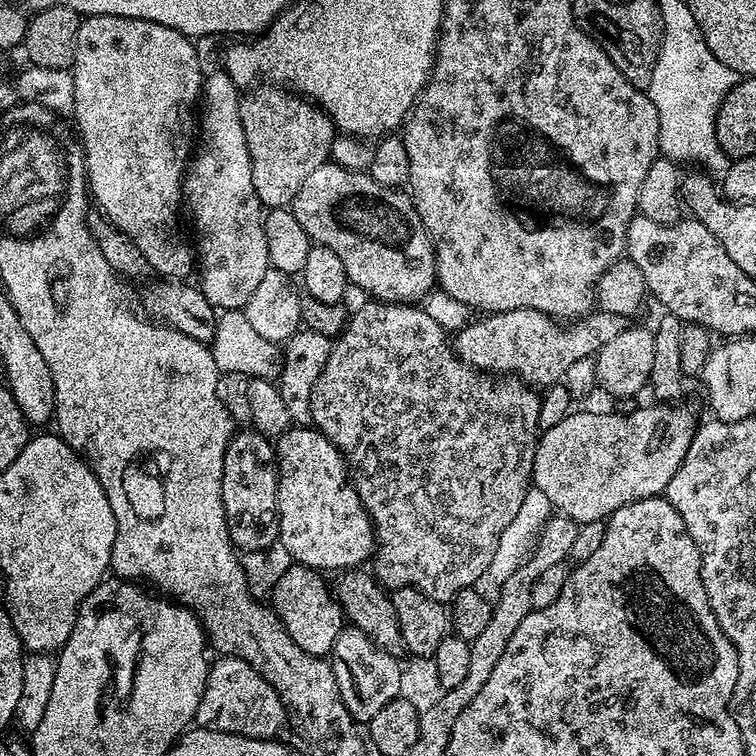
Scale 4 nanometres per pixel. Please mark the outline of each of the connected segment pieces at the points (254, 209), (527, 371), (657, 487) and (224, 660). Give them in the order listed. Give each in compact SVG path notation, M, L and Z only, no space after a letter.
M217 70L203 77L202 80L202 112L204 108L204 117L198 120L198 147L195 149L194 155L191 157L190 163L187 165L184 173L184 190L182 193L183 203L186 208L192 211L192 220L196 223L196 240L198 245L198 276L200 272L200 280L198 279L198 287L202 294L206 294L206 298L212 303L212 307L217 310L240 310L243 309L247 300L250 298L254 290L258 287L258 282L262 280L262 276L269 270L268 251L266 250L266 234L264 233L264 212L258 194L254 190L254 178L252 177L252 163L250 162L250 150L246 146L246 134L242 130L242 114L240 113L240 98L242 92L237 88L236 84L228 76L227 72Z
M529 308L491 313L480 319L455 336L454 348L460 359L477 371L515 376L535 388L548 388L561 381L578 361L593 357L626 327L621 317L599 310L566 325Z
M682 404L653 405L626 414L567 413L560 424L543 431L537 439L532 463L533 487L545 493L553 509L584 526L598 520L605 521L614 510L626 504L633 504L642 498L663 495L690 448L698 420L695 420L693 412L682 407Z
M220 656L209 667L206 686L200 695L195 723L202 728L229 732L255 740L279 737L280 727L286 724L286 709L280 696L241 656Z

